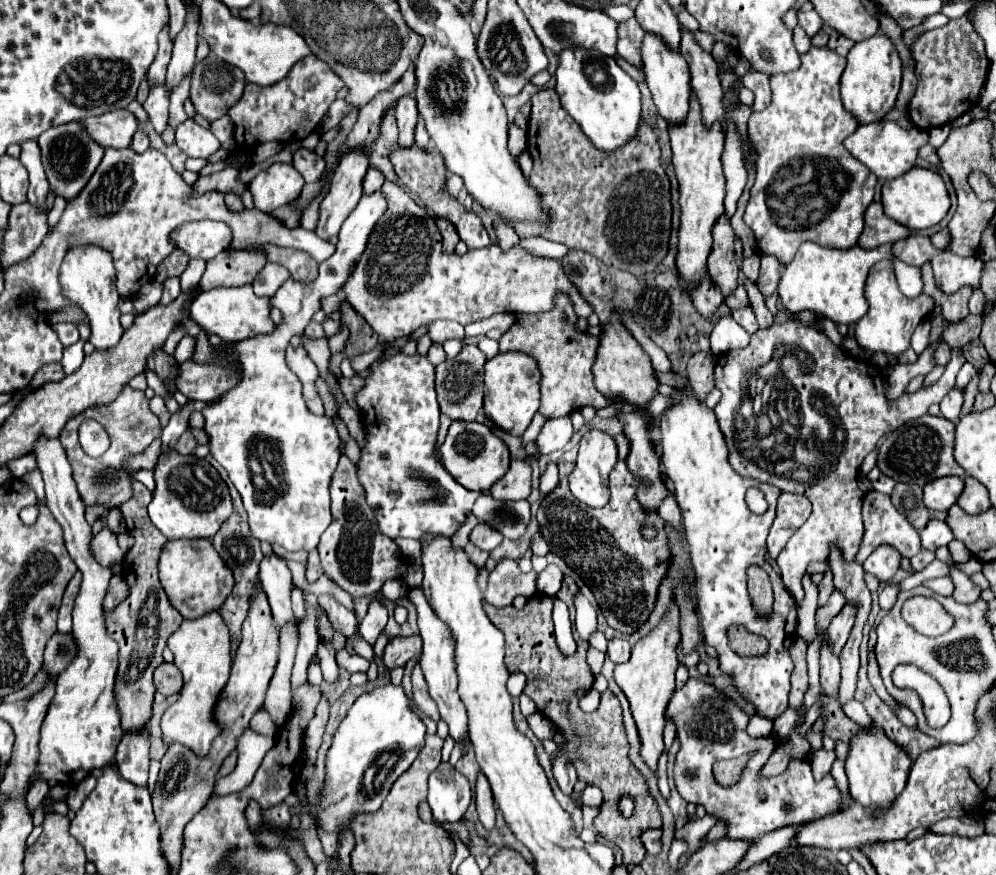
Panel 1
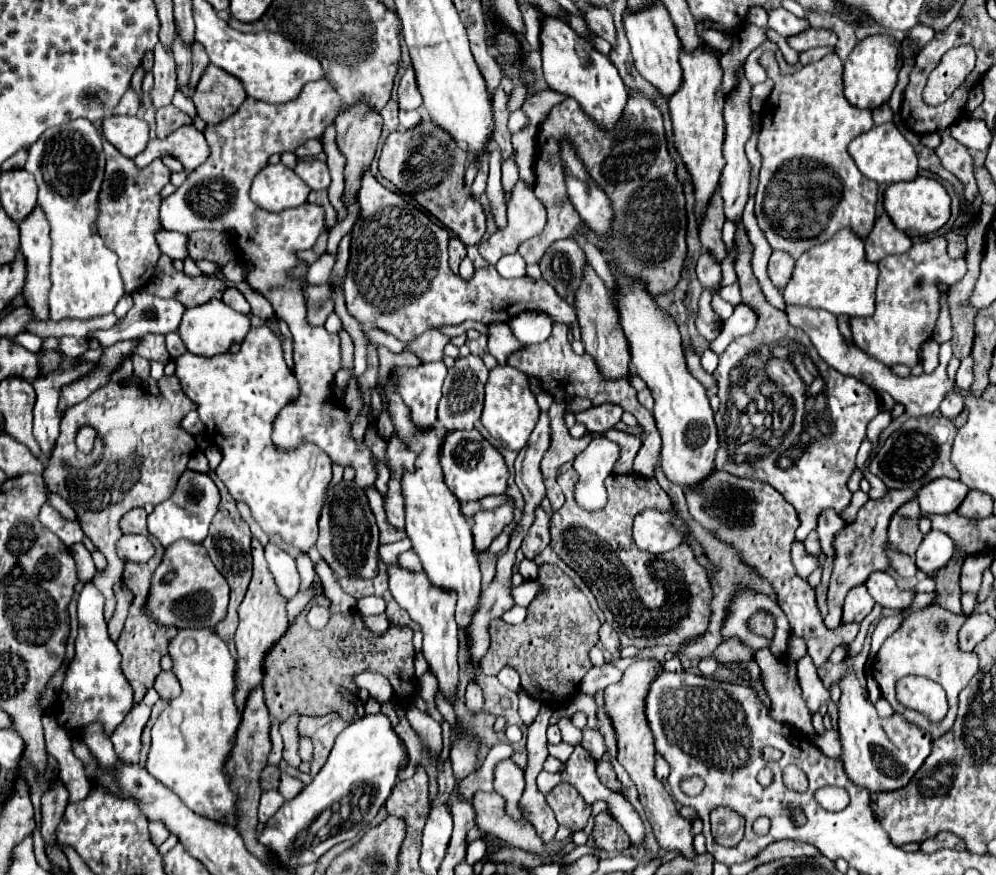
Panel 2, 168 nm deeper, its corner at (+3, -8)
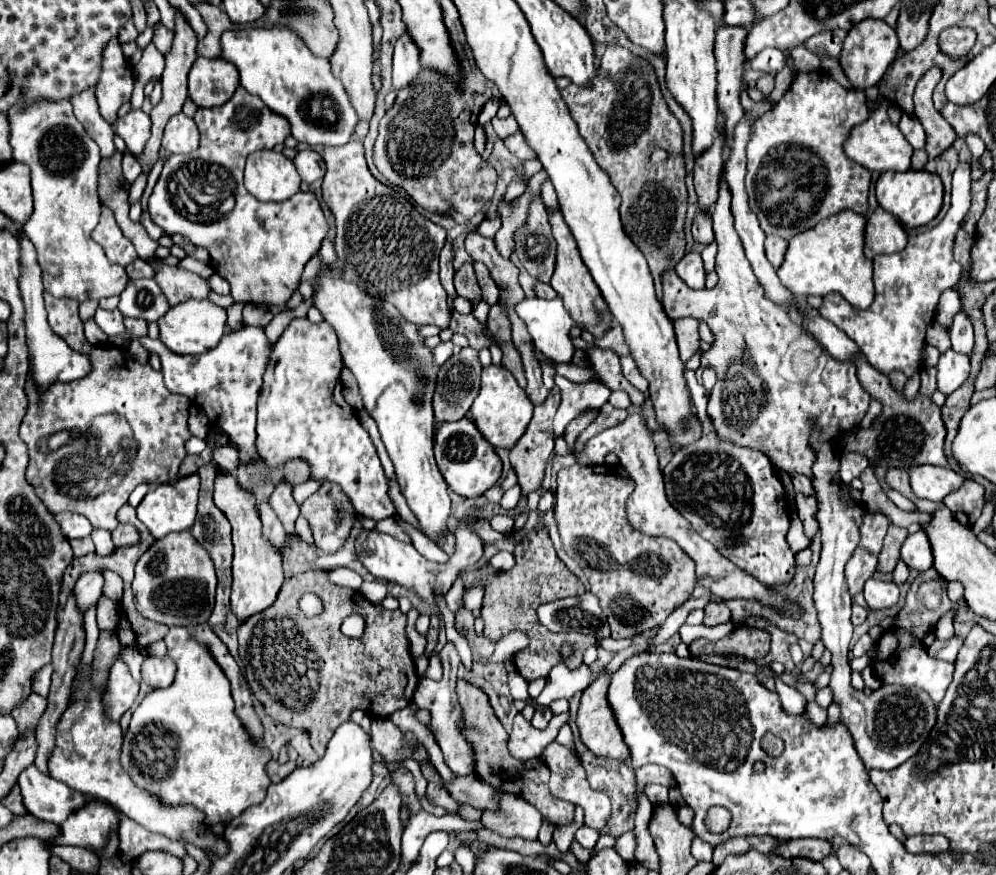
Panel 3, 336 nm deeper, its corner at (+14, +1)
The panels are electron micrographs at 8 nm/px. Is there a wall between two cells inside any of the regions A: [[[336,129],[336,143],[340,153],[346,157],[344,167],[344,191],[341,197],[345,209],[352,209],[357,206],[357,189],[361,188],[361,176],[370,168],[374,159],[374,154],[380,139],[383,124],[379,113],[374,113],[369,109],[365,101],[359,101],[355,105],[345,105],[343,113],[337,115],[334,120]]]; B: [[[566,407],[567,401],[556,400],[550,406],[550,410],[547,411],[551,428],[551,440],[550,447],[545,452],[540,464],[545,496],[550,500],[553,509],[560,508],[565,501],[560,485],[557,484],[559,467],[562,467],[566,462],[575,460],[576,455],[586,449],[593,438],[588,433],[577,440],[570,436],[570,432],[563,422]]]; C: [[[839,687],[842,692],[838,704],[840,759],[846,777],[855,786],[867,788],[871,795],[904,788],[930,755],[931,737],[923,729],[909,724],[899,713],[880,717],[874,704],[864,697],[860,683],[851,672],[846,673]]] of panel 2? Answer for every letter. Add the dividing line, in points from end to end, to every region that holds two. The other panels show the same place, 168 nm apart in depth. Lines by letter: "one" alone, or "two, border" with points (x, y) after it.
A: one
B: one
C: one

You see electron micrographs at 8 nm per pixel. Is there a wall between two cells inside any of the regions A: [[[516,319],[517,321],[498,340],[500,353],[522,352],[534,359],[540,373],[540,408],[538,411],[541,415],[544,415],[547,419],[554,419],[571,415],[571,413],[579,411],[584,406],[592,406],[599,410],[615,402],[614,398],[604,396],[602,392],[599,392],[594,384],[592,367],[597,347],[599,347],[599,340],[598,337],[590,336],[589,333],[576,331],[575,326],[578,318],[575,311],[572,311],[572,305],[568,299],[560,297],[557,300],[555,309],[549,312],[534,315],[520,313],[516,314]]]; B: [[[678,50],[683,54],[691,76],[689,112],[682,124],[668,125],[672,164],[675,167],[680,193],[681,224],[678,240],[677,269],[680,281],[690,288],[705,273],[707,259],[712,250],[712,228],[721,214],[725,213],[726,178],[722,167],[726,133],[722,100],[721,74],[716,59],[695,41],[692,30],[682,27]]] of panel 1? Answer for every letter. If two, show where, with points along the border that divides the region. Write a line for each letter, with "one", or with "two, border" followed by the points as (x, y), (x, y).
A: one
B: two, border (693, 90), (700, 104), (702, 121), (707, 126), (715, 122), (722, 126)

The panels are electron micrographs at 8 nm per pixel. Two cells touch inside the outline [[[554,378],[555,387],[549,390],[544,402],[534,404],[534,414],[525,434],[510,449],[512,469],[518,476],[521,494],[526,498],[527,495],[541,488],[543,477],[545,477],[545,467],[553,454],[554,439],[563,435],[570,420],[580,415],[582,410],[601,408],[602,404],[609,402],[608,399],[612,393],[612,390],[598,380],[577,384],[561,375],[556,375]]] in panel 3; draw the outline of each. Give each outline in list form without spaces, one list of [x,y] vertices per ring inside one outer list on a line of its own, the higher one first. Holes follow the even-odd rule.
[[[561,375],[554,378],[555,385],[562,393],[562,400],[552,423],[554,439],[557,439],[563,435],[570,420],[580,415],[582,410],[599,409],[602,404],[609,402],[612,390],[598,380],[577,384]]]
[[[555,385],[555,387],[549,390],[544,402],[534,404],[534,414],[529,422],[529,426],[527,426],[527,430],[525,430],[525,434],[523,434],[519,442],[510,449],[512,469],[515,470],[518,476],[518,485],[520,486],[521,494],[526,498],[530,493],[540,489],[543,483],[545,467],[547,467],[547,463],[553,454],[552,450],[555,445],[552,423],[561,400],[561,390]]]

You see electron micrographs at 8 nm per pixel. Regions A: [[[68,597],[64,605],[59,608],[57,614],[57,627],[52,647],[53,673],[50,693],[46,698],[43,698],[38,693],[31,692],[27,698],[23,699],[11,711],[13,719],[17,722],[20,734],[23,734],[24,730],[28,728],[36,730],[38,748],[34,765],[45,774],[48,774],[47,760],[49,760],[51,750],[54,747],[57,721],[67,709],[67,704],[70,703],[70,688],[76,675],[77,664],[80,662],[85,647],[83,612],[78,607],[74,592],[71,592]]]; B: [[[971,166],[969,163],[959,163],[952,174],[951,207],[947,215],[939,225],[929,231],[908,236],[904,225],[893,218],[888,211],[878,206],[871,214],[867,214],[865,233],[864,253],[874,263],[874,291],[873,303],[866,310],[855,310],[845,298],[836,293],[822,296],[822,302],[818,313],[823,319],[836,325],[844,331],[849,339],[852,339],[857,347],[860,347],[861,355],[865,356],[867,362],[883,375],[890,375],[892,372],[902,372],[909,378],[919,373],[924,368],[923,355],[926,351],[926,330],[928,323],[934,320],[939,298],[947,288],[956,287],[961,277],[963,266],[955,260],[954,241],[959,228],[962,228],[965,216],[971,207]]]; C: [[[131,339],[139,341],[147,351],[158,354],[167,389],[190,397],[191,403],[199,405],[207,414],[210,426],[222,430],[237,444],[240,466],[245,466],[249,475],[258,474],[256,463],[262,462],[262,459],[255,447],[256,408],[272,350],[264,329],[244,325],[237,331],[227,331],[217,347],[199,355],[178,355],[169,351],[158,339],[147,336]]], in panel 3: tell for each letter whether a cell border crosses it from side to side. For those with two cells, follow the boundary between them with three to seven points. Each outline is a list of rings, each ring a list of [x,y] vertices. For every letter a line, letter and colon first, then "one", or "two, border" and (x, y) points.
A: two, border (46, 698), (46, 706), (38, 719), (36, 728)
B: two, border (908, 236), (907, 244), (902, 250), (891, 254), (876, 254), (871, 259)
C: one

